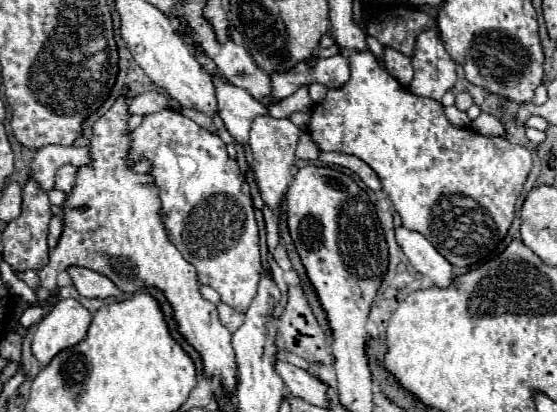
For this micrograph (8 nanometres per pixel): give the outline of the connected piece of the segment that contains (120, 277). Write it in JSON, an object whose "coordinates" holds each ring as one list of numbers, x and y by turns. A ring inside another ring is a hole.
{"coordinates":[[121,96,113,104,113,108,101,120,97,120,93,126,93,136,91,136,91,160,93,162,87,168,79,168,75,188,63,206,65,230,63,230,63,236,61,236,57,248,49,252,49,264,37,272,39,280,41,280,35,290,37,300,45,302,51,296,51,292,55,290,55,280,57,280,59,272,67,270,69,266,83,266,83,268,91,268,95,272,101,272,107,278,111,278,127,294,135,294,137,290,149,288,149,286,157,288,165,294,167,302,171,304,177,330,201,354,203,374,207,378,219,378,221,386,231,396,237,386,237,362,235,362,233,346,231,346,231,332,219,322,219,314,217,314,215,304,201,298,195,268,179,254,179,250,167,238,167,232,165,232,161,216,159,216,161,202,159,202,153,178,149,174,151,164,147,160,141,160,141,162,133,164,133,168,129,168,125,162,125,156,129,152,129,142,131,142,127,136,129,134,127,118,129,118,127,98]]}

